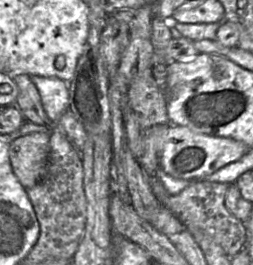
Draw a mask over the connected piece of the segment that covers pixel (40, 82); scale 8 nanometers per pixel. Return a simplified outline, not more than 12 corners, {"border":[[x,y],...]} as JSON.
{"border":[[30,76],[49,126],[68,109],[68,82]]}

